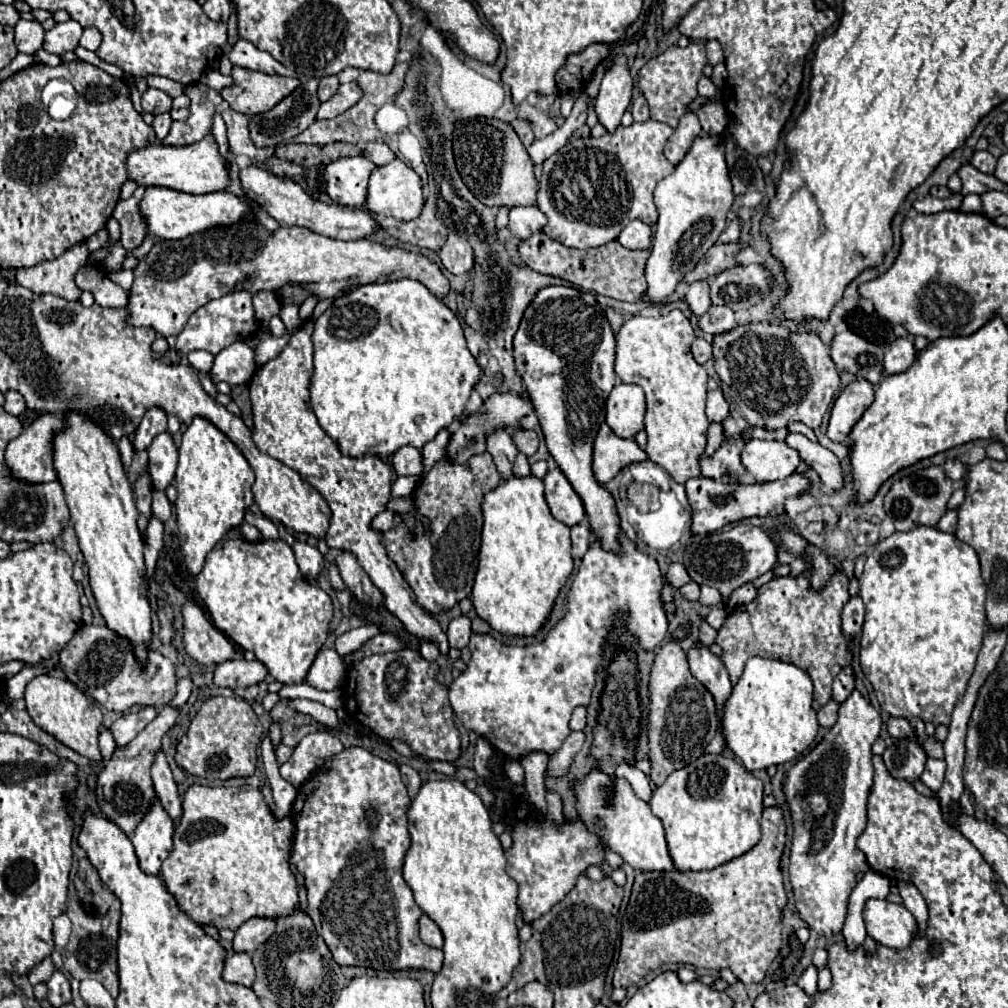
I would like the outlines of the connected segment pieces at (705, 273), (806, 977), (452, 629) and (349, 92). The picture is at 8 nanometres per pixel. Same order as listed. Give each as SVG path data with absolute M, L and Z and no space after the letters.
M737 242L735 244L723 244L723 246L711 246L707 250L707 254L697 262L697 266L685 274L683 282L691 284L695 280L705 280L713 274L719 274L725 268L733 268L737 250L739 250Z
M811 964L809 968L805 968L805 972L801 974L801 978L797 980L797 984L803 990L805 990L806 994L812 996L817 991L817 981L818 981L818 970Z
M459 616L455 620L451 620L449 630L447 630L447 638L449 638L449 646L451 648L465 648L469 644L469 636L471 636L471 620L467 616Z
M351 80L347 84L341 84L337 94L323 102L319 108L317 118L333 118L339 116L341 112L353 108L353 104L357 104L357 100L361 100L361 88L357 88L357 80Z

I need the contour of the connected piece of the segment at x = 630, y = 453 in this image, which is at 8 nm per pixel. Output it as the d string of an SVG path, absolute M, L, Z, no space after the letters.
M601 424L593 444L593 474L599 484L609 482L619 470L645 458L647 454L637 446L635 440L619 438L607 424Z

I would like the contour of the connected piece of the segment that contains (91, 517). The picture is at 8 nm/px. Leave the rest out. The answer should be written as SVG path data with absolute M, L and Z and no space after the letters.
M67 414L65 418L67 428L59 432L53 440L55 444L55 458L53 466L57 470L59 482L63 486L67 506L71 512L71 524L77 532L81 552L85 556L85 564L89 568L89 584L91 592L95 596L97 608L101 616L105 618L105 624L109 630L117 632L119 636L125 636L131 646L135 658L145 666L147 652L151 646L151 604L149 604L149 582L147 582L147 568L143 560L143 538L137 528L139 512L135 508L133 490L127 482L127 474L121 466L119 448L113 444L113 440L93 422L89 422L81 414Z

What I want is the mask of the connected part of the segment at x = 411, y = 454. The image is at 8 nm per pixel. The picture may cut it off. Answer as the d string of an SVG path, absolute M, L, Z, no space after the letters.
M403 446L393 454L393 468L399 476L407 476L407 474L421 474L423 466L421 466L421 452L413 446Z

